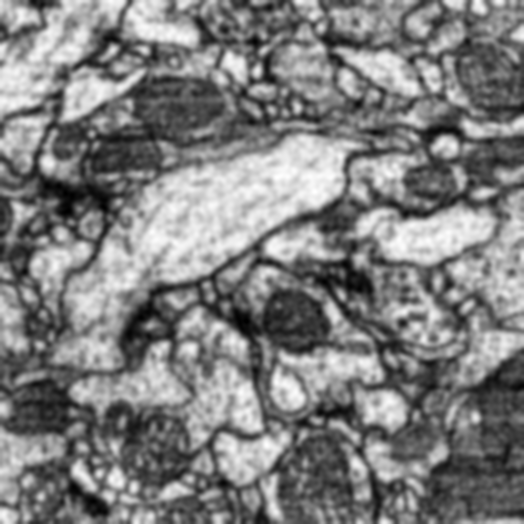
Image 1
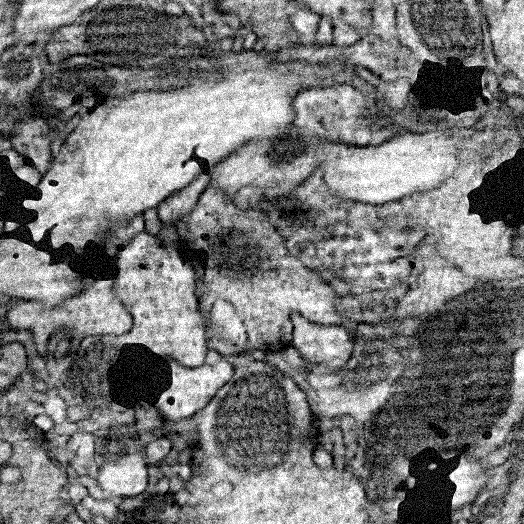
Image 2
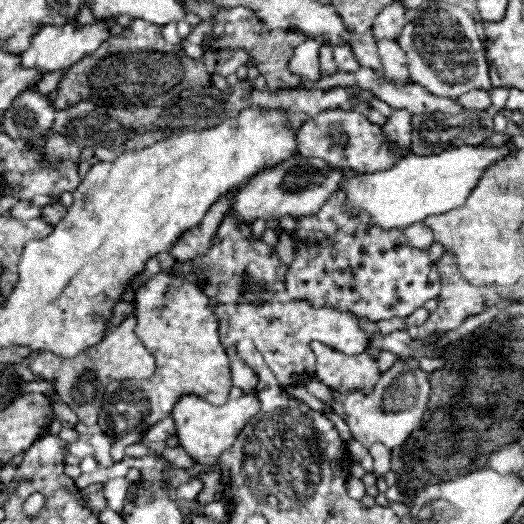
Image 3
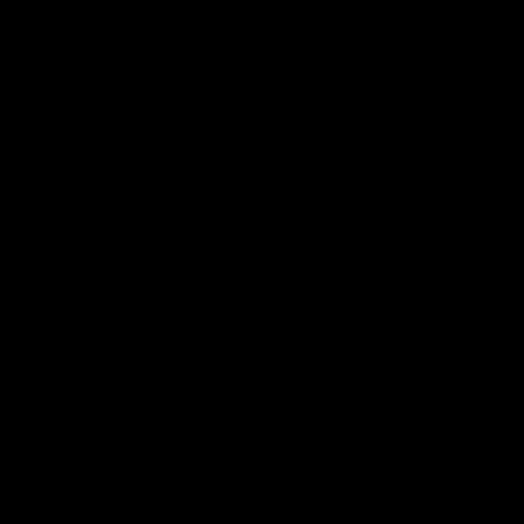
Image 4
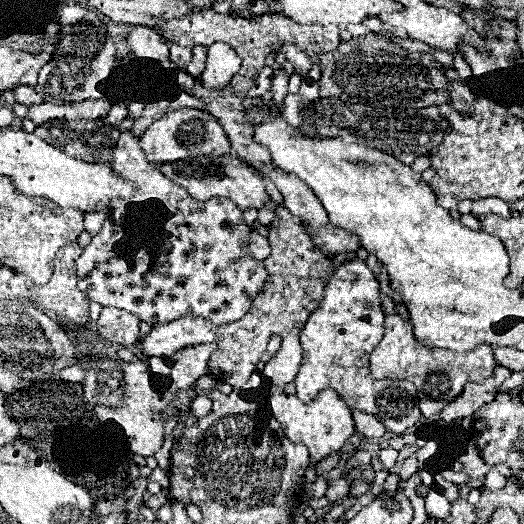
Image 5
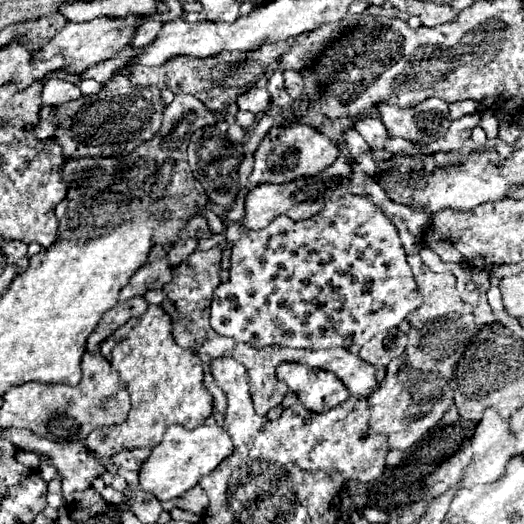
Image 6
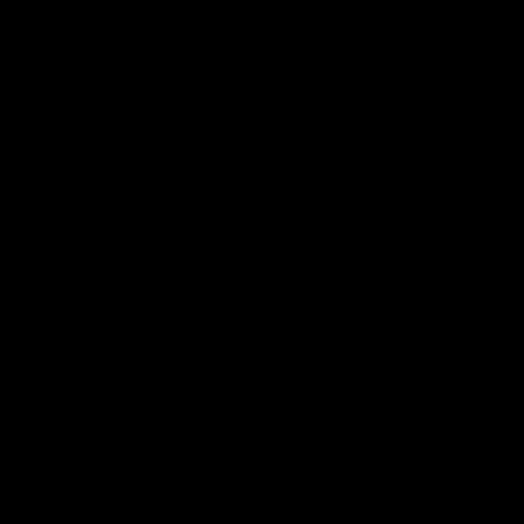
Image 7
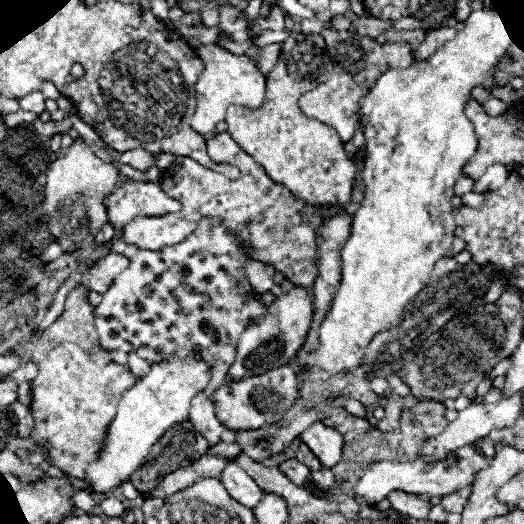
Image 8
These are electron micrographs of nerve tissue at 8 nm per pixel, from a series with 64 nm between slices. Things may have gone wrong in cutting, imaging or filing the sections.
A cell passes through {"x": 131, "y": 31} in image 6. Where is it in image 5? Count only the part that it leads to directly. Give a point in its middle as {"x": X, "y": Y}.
{"x": 439, "y": 29}

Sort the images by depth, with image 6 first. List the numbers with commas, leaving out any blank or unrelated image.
6, 5, 8, 3, 2, 1

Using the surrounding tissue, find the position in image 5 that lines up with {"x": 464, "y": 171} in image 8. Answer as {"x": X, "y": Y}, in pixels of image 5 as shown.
{"x": 476, "y": 230}

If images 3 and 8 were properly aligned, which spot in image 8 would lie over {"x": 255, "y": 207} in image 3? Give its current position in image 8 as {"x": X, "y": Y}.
{"x": 296, "y": 297}

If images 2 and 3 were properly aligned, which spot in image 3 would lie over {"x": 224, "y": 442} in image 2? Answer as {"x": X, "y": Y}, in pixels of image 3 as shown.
{"x": 255, "y": 477}

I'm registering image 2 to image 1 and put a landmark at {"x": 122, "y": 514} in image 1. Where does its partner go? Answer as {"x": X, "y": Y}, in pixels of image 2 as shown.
{"x": 59, "y": 441}

